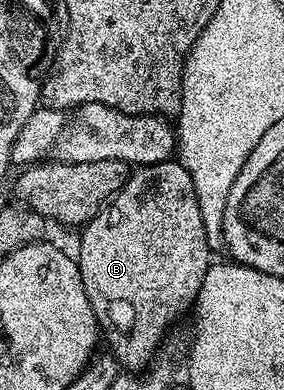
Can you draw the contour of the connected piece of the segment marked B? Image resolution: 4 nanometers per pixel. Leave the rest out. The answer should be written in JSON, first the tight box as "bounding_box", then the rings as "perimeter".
{"bounding_box":[77,158,213,369],"perimeter":[[[175,158],[136,167],[122,190],[112,196],[89,223],[82,225],[81,232],[83,237],[77,251],[81,282],[85,282],[85,294],[93,306],[105,342],[111,346],[110,353],[118,358],[124,369],[146,369],[164,347],[167,331],[187,311],[187,315],[192,311],[213,263],[205,222],[201,222],[197,190],[193,190],[189,170]]]}

